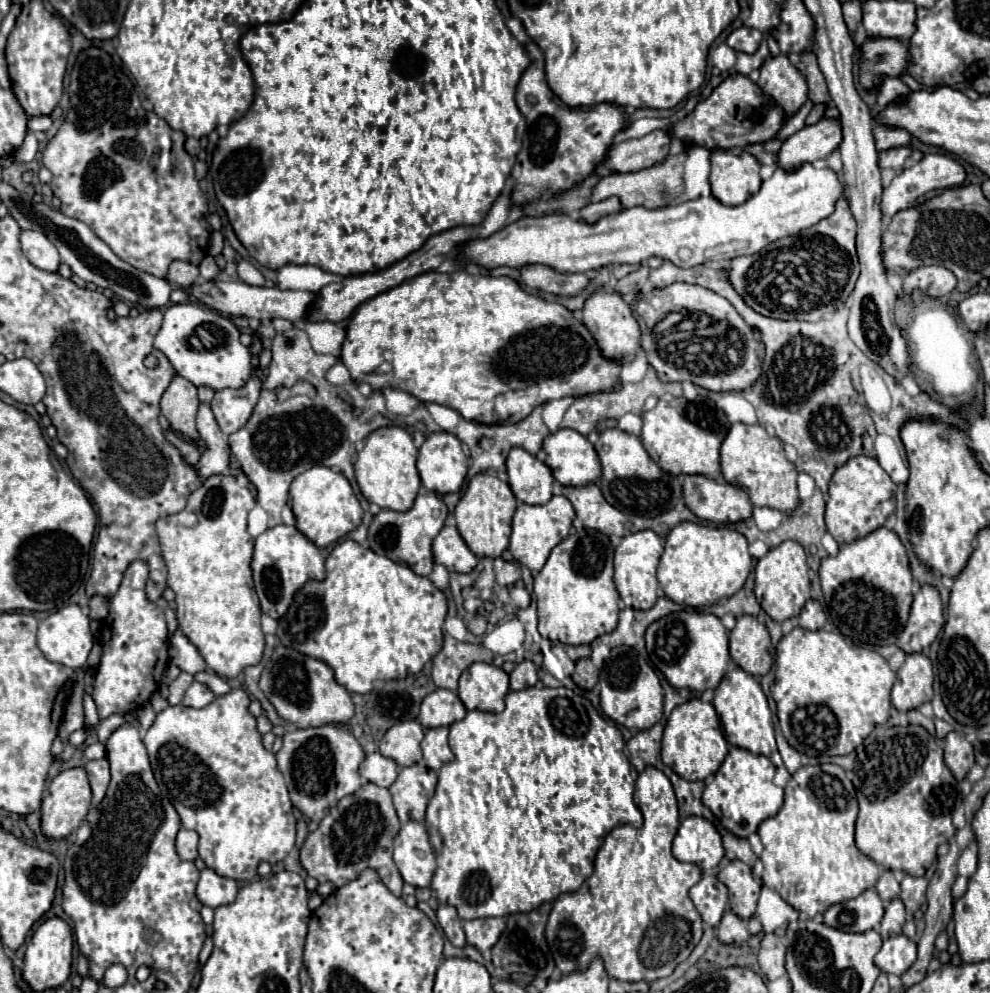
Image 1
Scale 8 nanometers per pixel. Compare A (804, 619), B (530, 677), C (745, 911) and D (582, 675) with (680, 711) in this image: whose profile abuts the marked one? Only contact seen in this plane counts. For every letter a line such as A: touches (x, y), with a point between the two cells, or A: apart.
A: apart
B: apart
C: apart
D: apart

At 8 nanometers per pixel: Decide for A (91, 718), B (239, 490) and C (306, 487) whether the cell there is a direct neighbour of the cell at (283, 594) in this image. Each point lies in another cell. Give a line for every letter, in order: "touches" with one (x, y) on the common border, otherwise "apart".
A: apart
B: touches (253, 578)
C: touches (308, 538)

